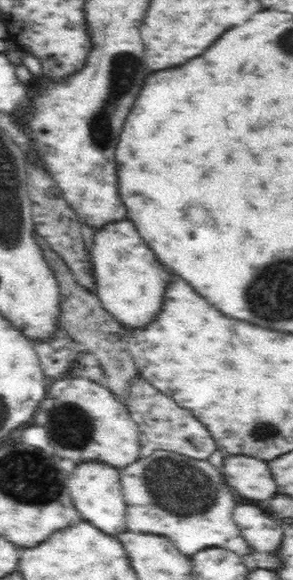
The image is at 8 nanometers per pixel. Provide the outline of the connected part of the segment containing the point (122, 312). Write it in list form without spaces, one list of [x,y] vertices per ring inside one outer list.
[[[128,219],[104,224],[93,238],[90,260],[95,269],[95,293],[105,310],[125,328],[146,326],[160,313],[164,288],[171,282],[169,270],[157,260],[156,253],[142,240]]]

